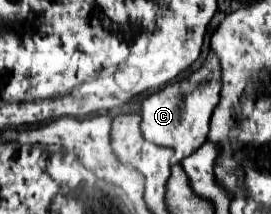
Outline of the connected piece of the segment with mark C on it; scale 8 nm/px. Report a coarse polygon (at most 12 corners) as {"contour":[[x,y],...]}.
{"contour":[[219,57],[143,99],[143,137],[171,165],[205,143]]}

